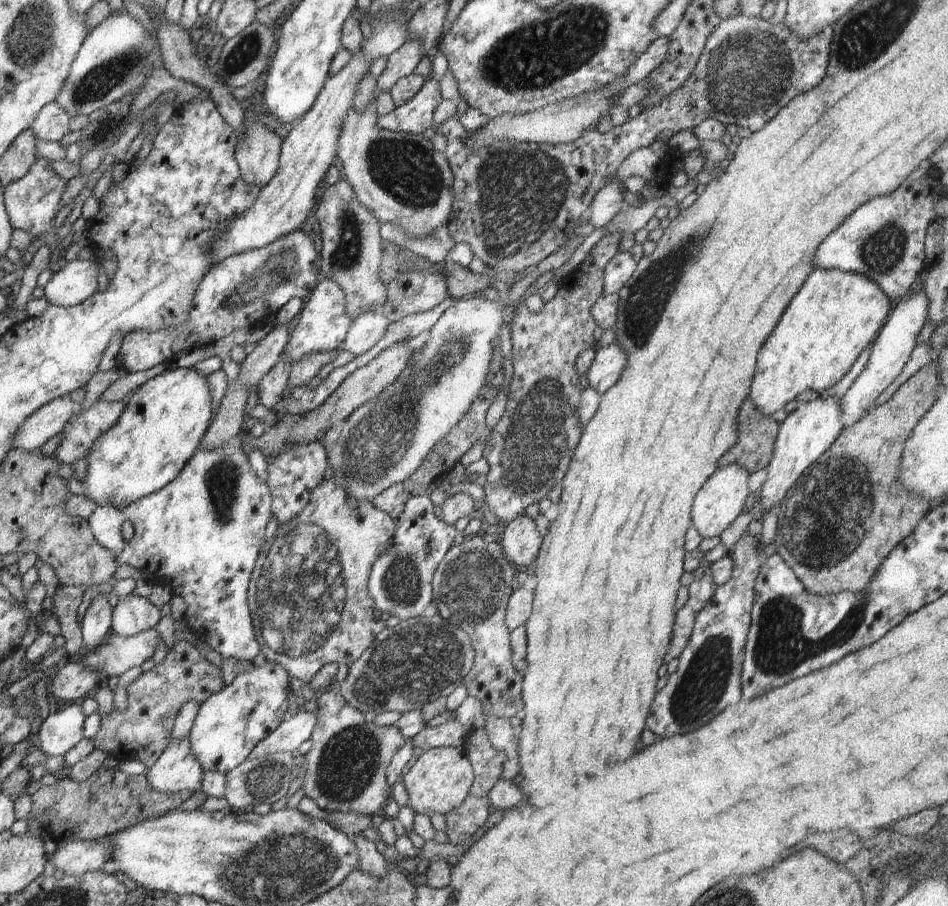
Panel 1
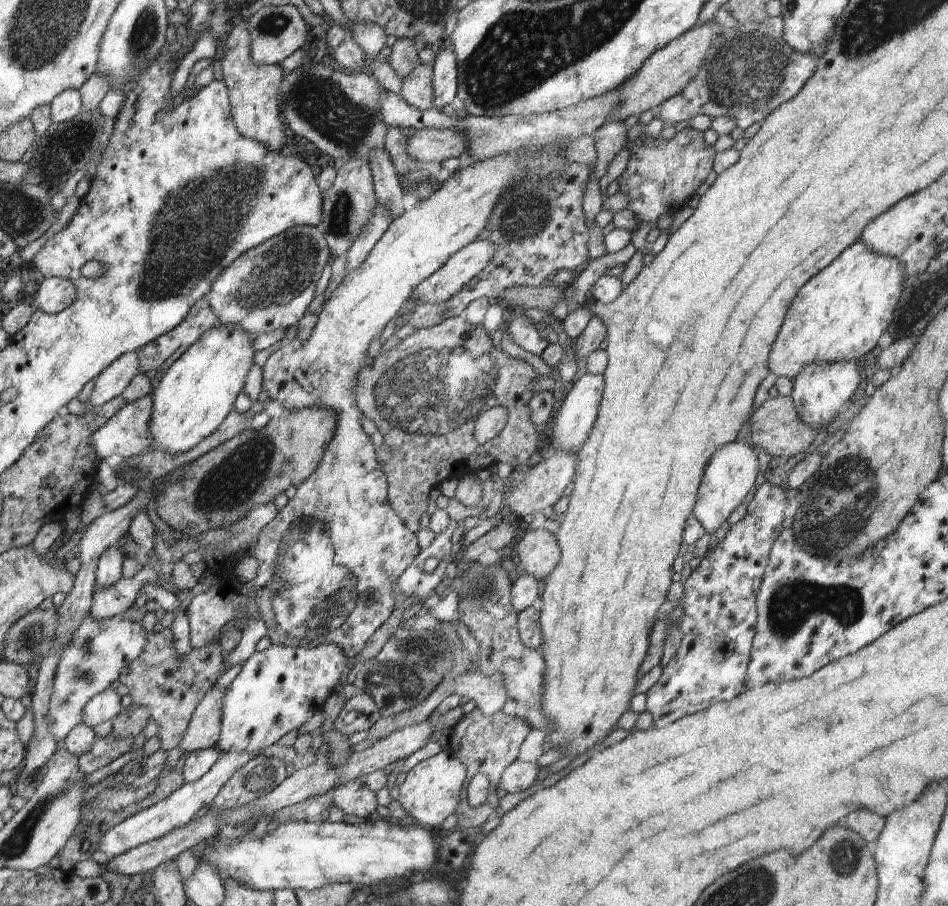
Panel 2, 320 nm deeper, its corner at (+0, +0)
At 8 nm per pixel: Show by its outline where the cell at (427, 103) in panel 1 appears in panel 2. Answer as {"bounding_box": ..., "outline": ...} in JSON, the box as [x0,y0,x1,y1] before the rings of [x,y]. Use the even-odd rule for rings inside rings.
{"bounding_box":[431,45,458,111],"outline":[[[448,45],[442,49],[438,56],[435,56],[435,62],[432,65],[431,71],[434,94],[431,108],[440,111],[457,97],[458,72],[456,58]]]}

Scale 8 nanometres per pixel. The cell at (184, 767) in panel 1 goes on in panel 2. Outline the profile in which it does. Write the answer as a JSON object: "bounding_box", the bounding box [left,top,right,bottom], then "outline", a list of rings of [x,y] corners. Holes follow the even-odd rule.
{"bounding_box":[178,687,224,757],"outline":[[[213,687],[196,706],[188,722],[188,728],[178,744],[182,757],[217,745],[221,730],[222,700],[224,689]]]}

